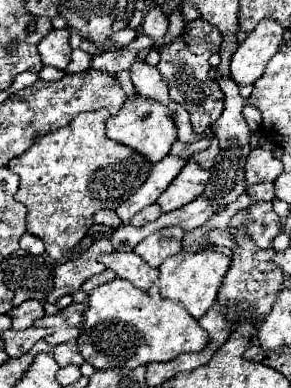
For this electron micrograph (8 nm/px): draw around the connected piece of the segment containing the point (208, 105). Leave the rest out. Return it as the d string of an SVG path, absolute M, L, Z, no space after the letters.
M198 17L194 21L184 21L182 33L168 45L160 49L160 63L158 71L168 81L170 87L170 101L180 103L188 113L194 127L194 133L202 133L204 127L210 127L224 109L224 95L214 79L210 79L210 55L218 53L222 45L222 33L216 25L208 23L206 19Z

